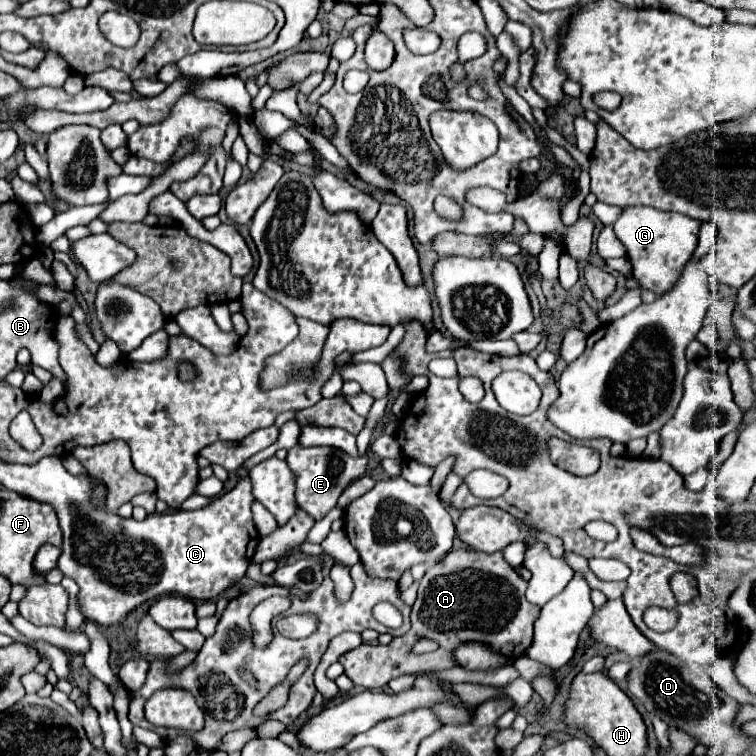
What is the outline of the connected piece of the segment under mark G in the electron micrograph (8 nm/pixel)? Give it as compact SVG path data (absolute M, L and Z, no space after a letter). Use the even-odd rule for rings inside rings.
M631 206L625 208L619 220L615 222L613 230L617 238L627 248L627 256L633 264L633 278L647 290L653 290L655 294L667 292L673 282L679 278L685 262L695 250L697 234L699 234L699 222L679 214L679 212L661 212L649 206Z

